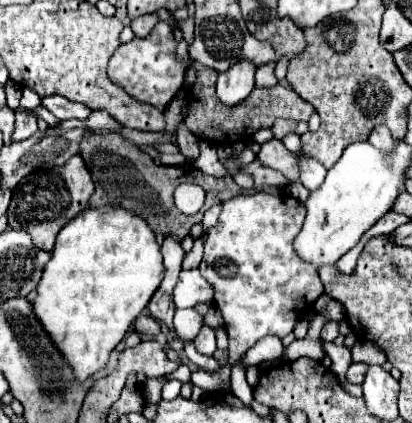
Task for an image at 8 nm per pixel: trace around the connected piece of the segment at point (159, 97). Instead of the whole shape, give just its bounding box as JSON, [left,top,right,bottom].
[108,22,186,110]

